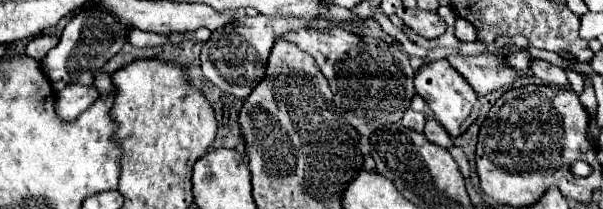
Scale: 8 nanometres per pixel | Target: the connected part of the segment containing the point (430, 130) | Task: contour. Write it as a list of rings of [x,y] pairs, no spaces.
[[[428,116],[426,118],[426,128],[424,128],[424,136],[432,142],[432,144],[438,144],[438,146],[442,146],[442,148],[452,148],[454,144],[452,144],[452,140],[450,140],[450,136],[448,136],[448,132],[440,126],[440,122],[438,120],[434,120],[432,116]]]

